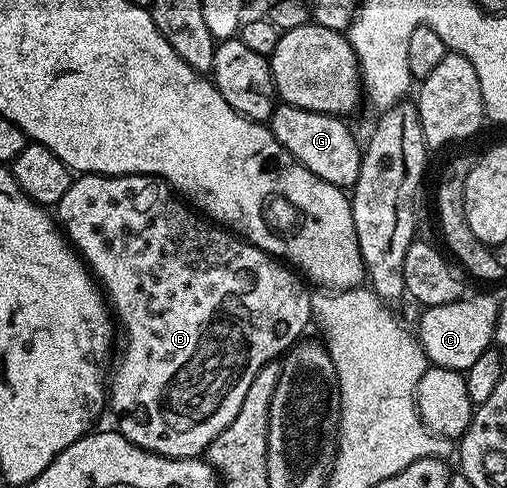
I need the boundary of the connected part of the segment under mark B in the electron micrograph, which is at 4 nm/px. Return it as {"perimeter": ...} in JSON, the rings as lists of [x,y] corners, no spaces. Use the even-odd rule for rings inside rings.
{"perimeter":[[[80,174],[69,185],[65,197],[61,197],[57,205],[58,226],[102,287],[114,318],[121,328],[122,338],[123,335],[127,338],[123,343],[123,352],[115,363],[115,372],[112,375],[110,372],[109,375],[109,411],[115,414],[114,426],[120,435],[133,441],[133,445],[170,459],[193,459],[202,456],[207,446],[233,421],[233,417],[237,417],[245,401],[245,393],[249,393],[249,385],[253,385],[257,373],[266,363],[278,360],[300,342],[304,338],[303,330],[306,329],[307,322],[310,324],[313,319],[312,292],[308,284],[286,262],[276,259],[274,255],[268,255],[260,247],[255,247],[230,230],[208,221],[186,205],[188,206],[172,188],[153,175],[85,174]]]}

